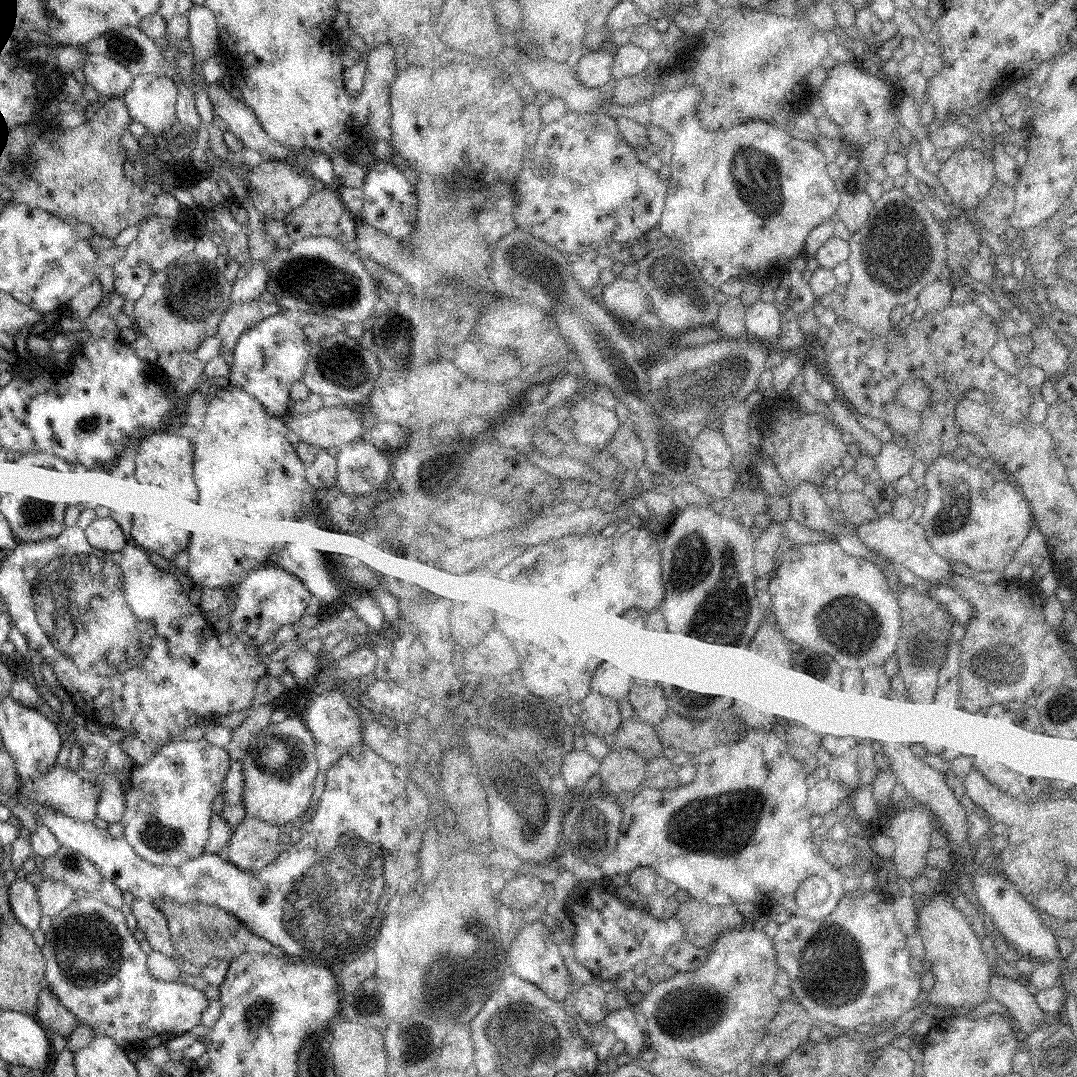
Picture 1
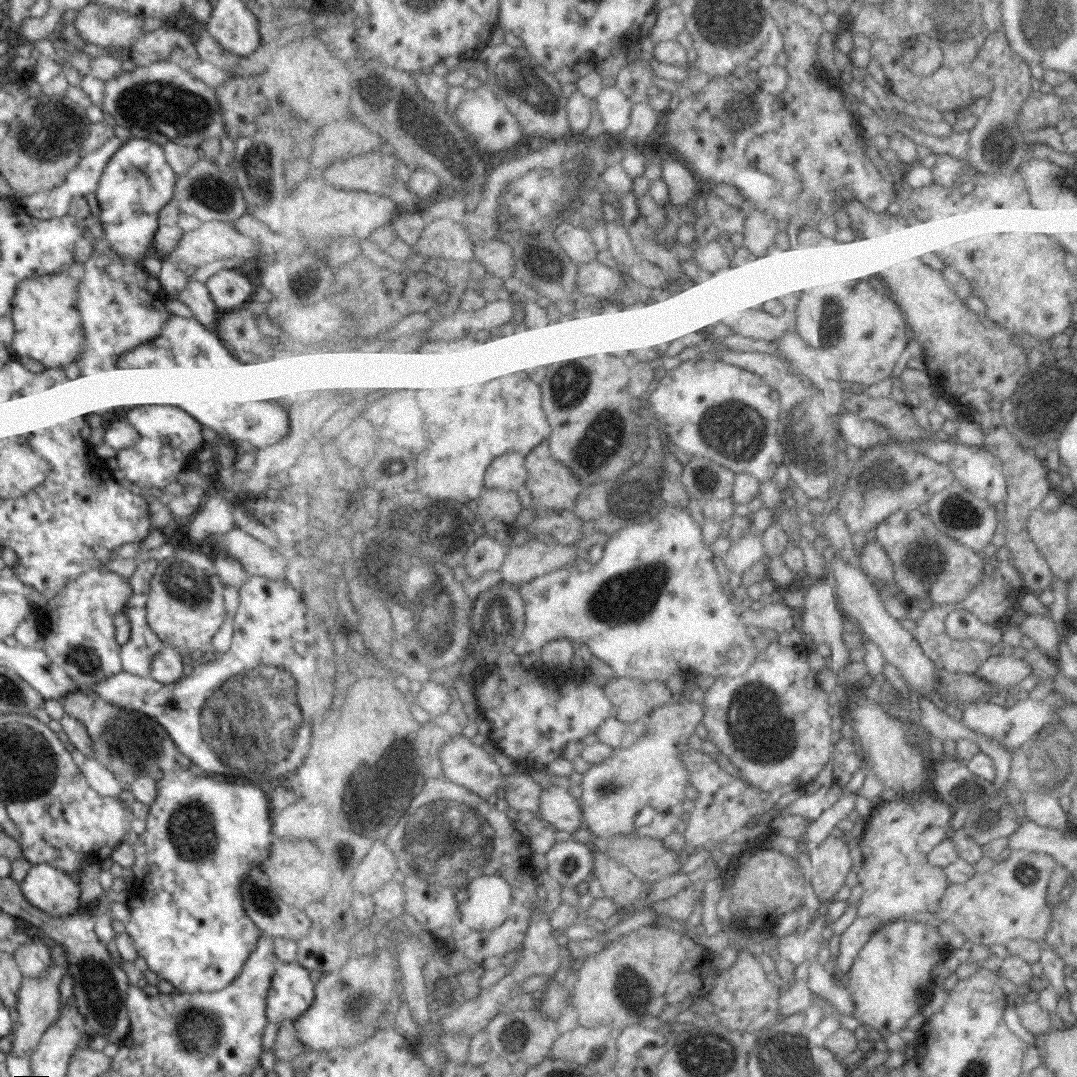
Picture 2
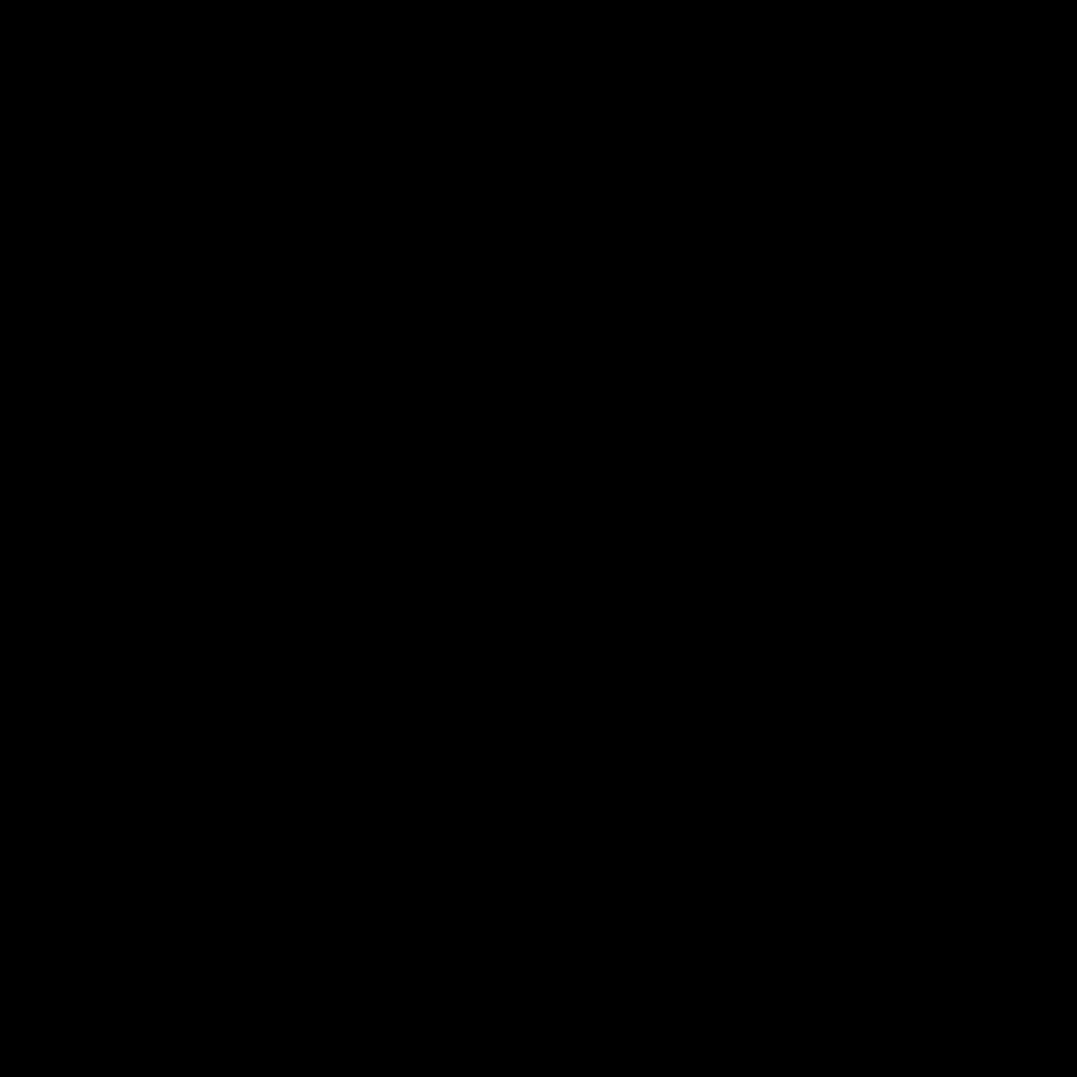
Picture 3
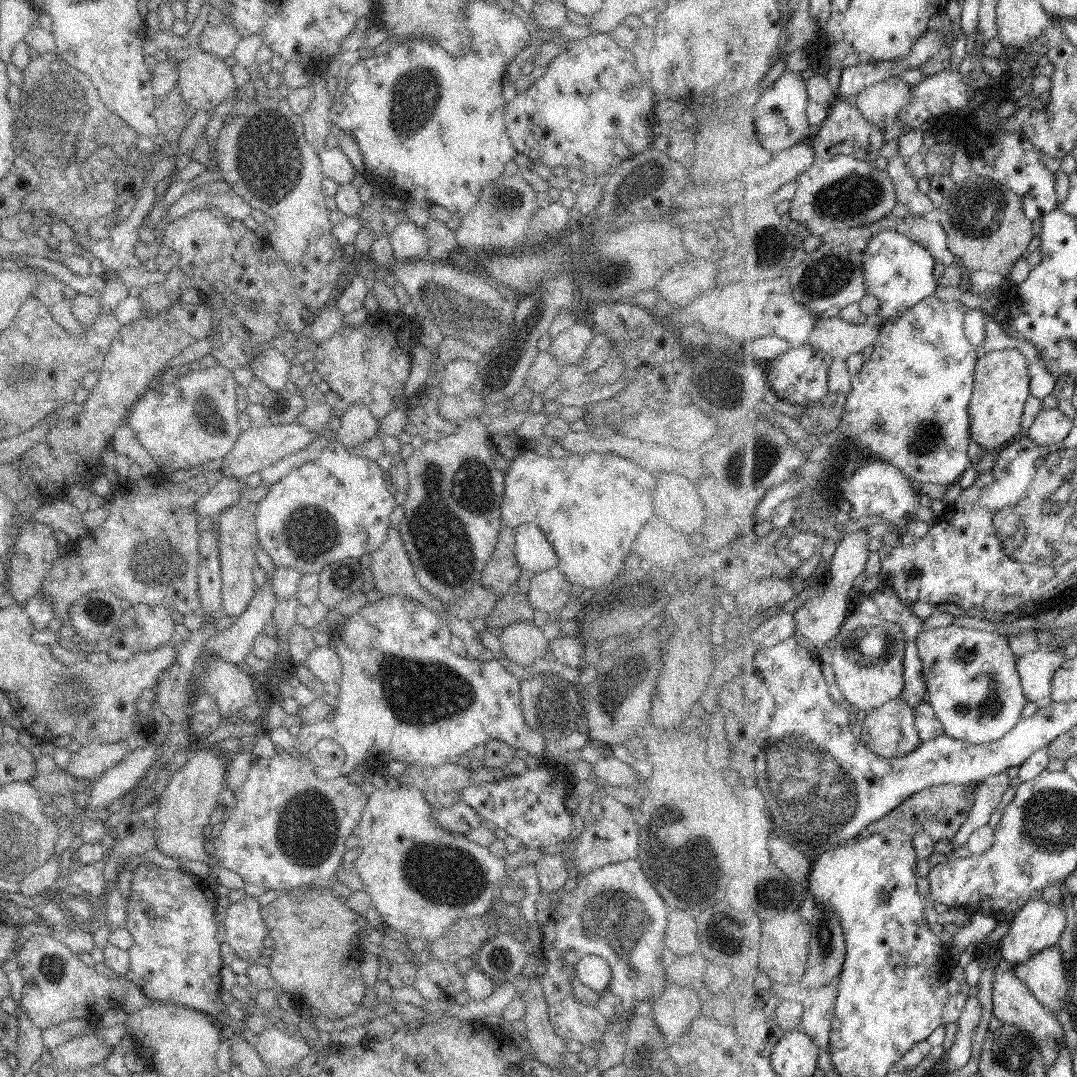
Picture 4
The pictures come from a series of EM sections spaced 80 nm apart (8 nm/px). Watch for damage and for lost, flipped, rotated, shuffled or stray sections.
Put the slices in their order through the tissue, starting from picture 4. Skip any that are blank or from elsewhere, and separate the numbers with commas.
4, 1, 2

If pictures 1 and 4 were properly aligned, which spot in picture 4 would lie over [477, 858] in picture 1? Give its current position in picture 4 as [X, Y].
[670, 748]

